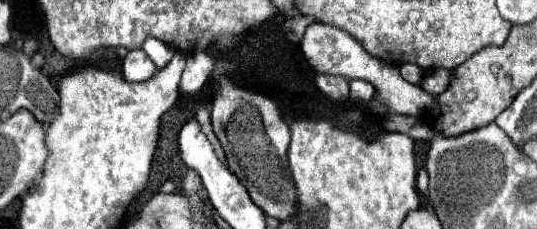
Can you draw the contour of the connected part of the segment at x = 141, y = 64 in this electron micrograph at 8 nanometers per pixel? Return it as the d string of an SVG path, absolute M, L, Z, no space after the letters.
M142 49L128 51L124 59L124 69L122 69L122 75L126 81L144 81L144 79L150 79L154 73L156 73L156 67Z

